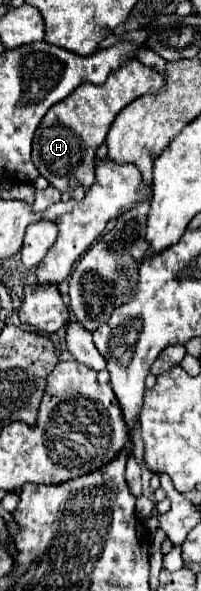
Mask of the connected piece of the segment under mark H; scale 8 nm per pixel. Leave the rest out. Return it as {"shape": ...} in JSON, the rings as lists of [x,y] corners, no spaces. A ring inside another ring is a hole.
{"shape":[[[138,60],[122,64],[118,70],[110,72],[104,84],[80,84],[70,96],[62,102],[54,104],[46,118],[42,118],[32,146],[32,162],[40,170],[40,174],[62,192],[64,182],[76,180],[82,186],[90,186],[94,182],[94,156],[100,144],[106,140],[106,134],[116,118],[116,114],[134,102],[138,96],[158,92],[164,86],[164,76],[150,70]]]}

